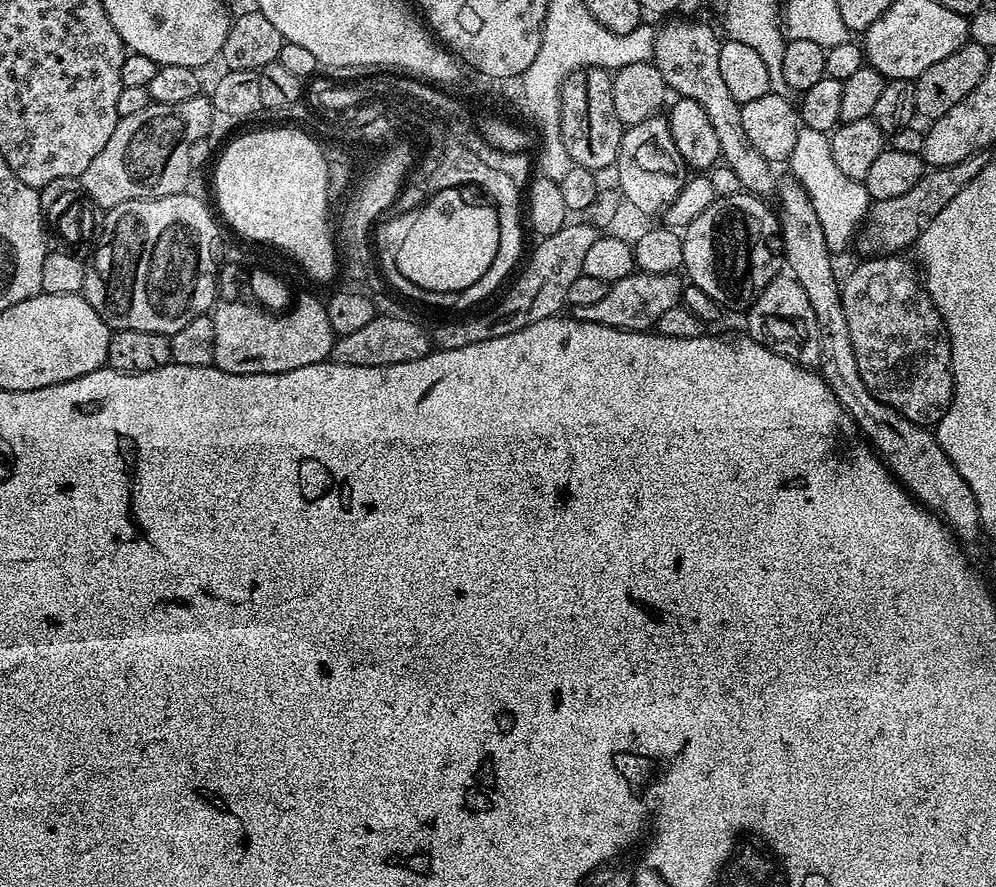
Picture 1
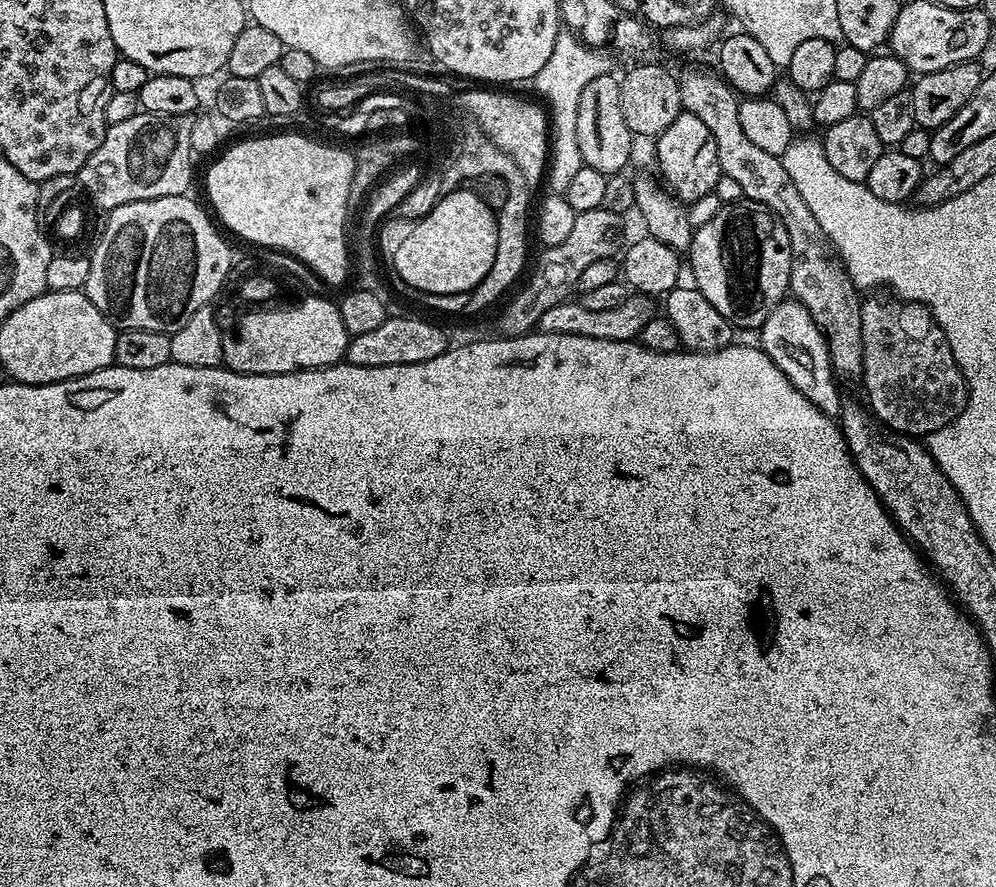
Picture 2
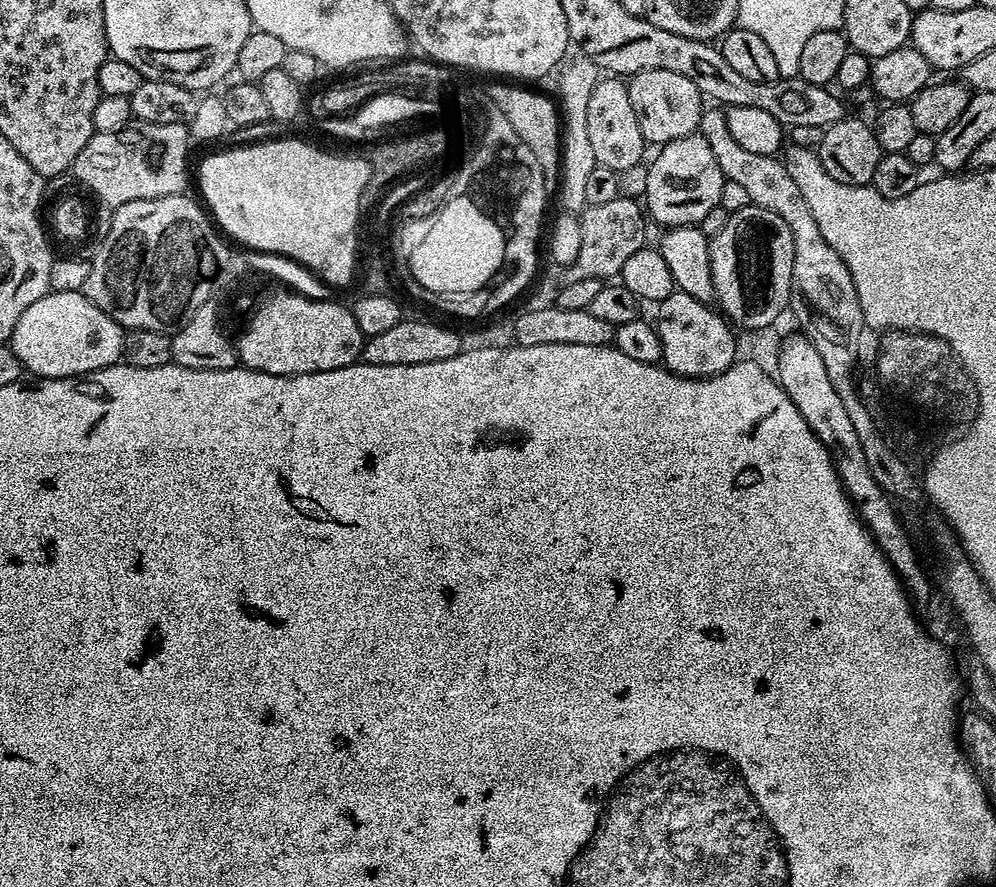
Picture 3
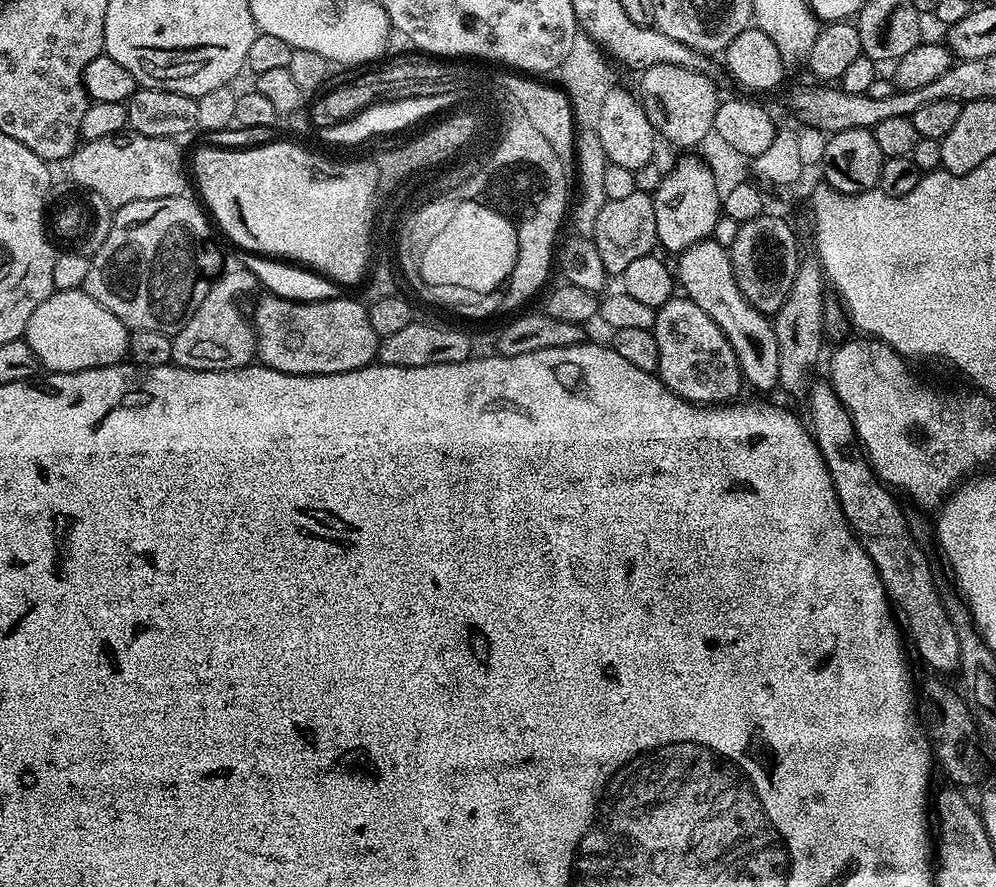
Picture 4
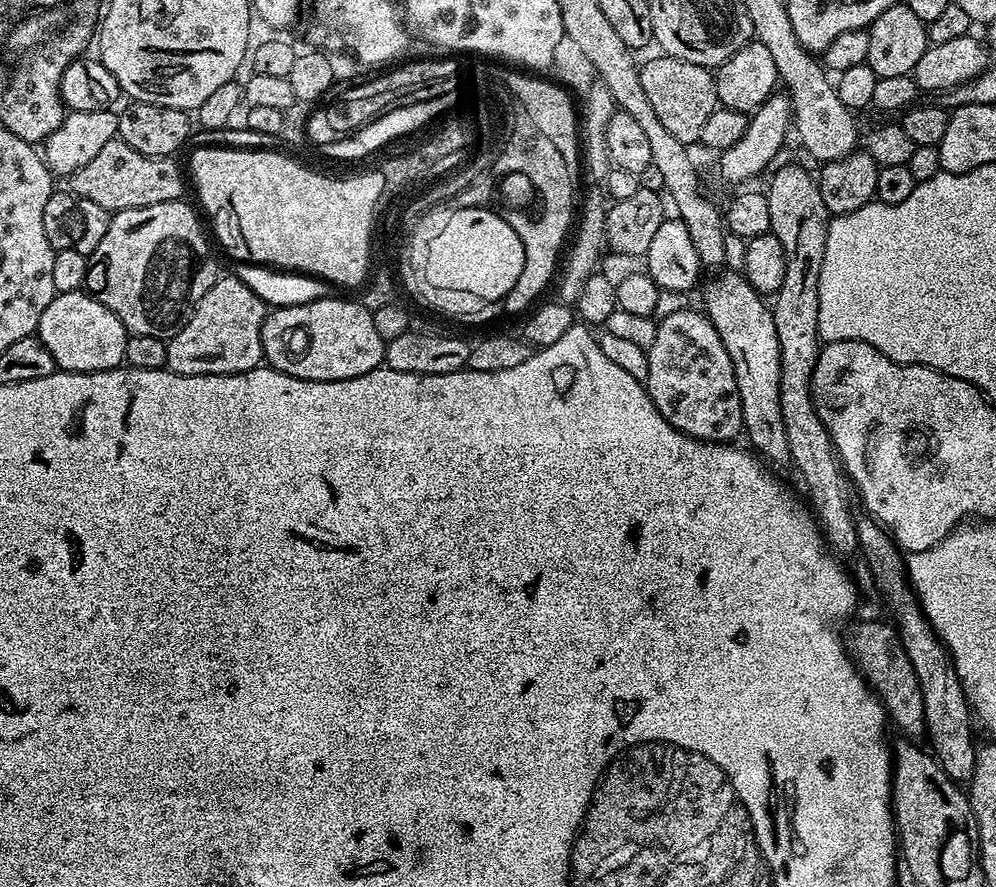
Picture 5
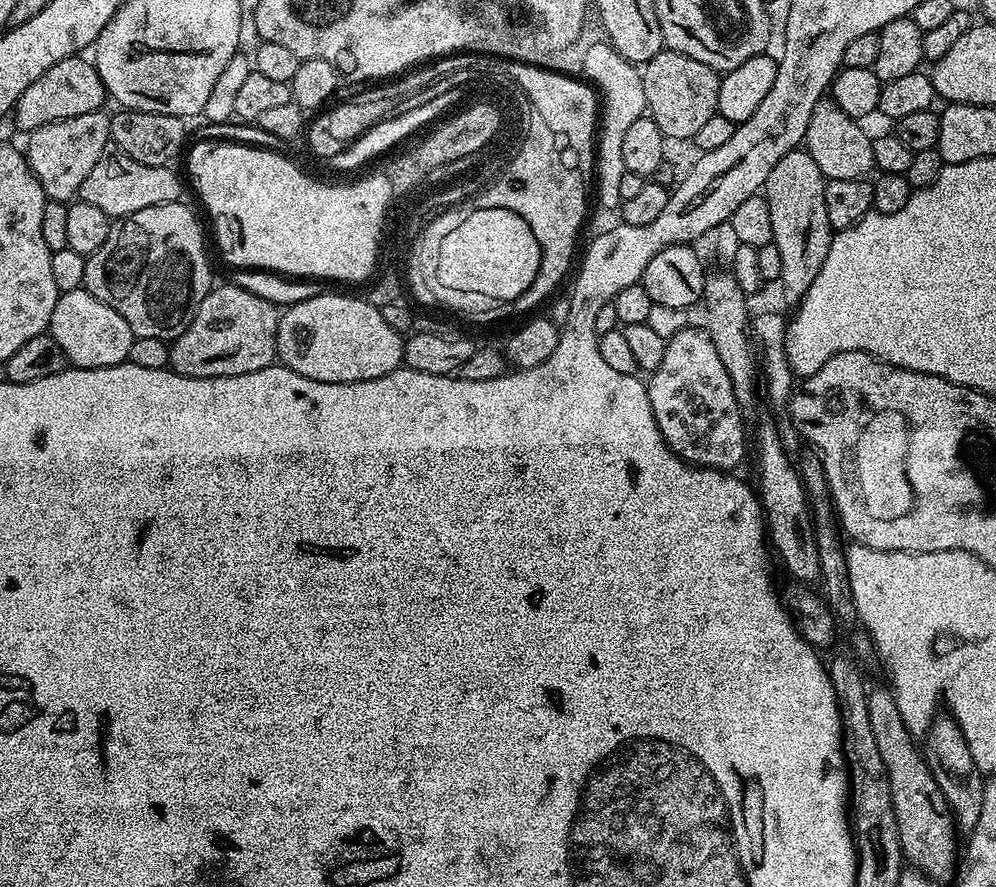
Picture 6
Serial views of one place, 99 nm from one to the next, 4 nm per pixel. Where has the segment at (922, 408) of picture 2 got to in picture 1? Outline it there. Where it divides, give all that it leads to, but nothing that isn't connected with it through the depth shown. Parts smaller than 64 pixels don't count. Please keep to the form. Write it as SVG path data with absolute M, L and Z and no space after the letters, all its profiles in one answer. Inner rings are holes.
M881 254L875 258L865 259L863 261L865 264L858 265L848 277L843 277L840 286L840 301L842 302L842 310L846 310L846 326L850 326L850 342L854 342L854 358L858 361L858 374L862 374L862 382L866 382L866 390L870 390L870 394L874 394L874 398L886 402L886 406L890 406L901 412L906 418L910 418L910 422L934 426L944 417L952 401L951 346L944 319L940 317L940 312L934 306L932 297L928 295L928 290L924 287L917 269L915 272L911 262L903 260L904 258L900 254Z

